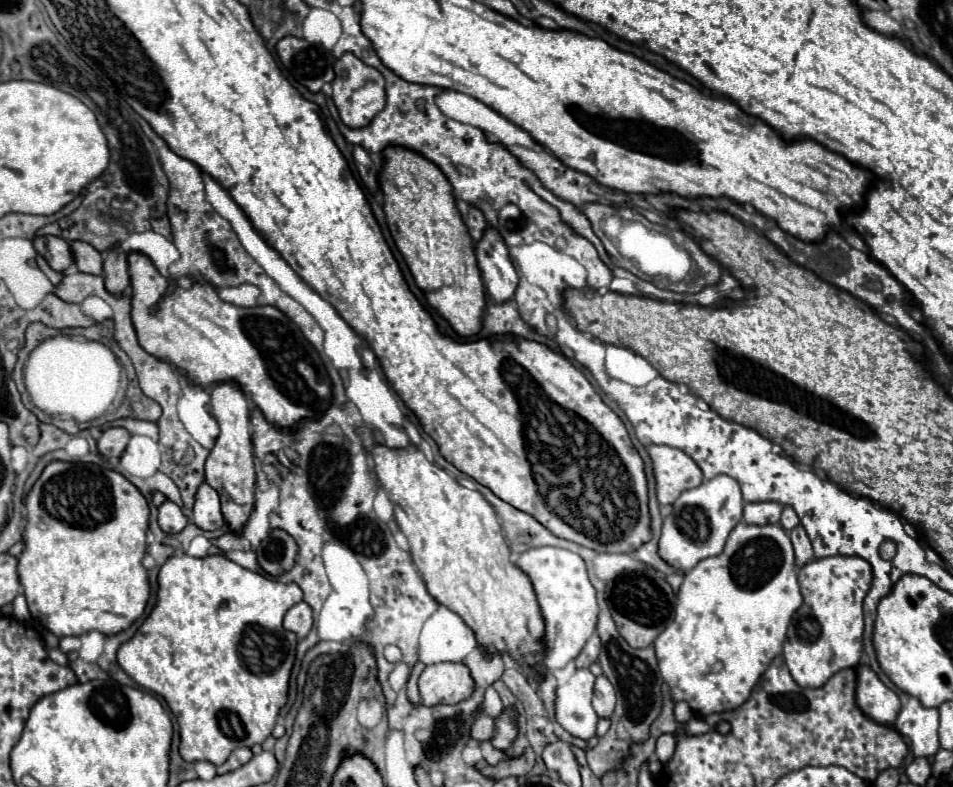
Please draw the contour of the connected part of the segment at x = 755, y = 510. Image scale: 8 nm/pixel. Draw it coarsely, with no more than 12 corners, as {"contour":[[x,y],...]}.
{"contour":[[747,503],[743,519],[751,525],[779,523],[781,503]]}

